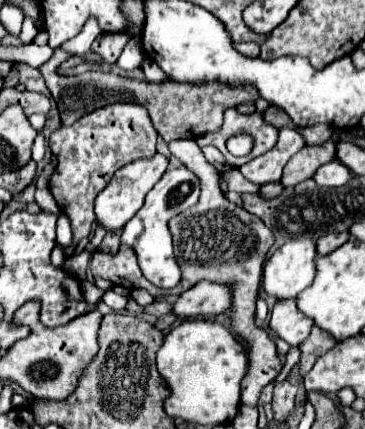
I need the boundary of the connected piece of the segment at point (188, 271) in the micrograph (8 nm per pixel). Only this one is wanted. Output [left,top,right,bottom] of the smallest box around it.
[90,139,282,407]

